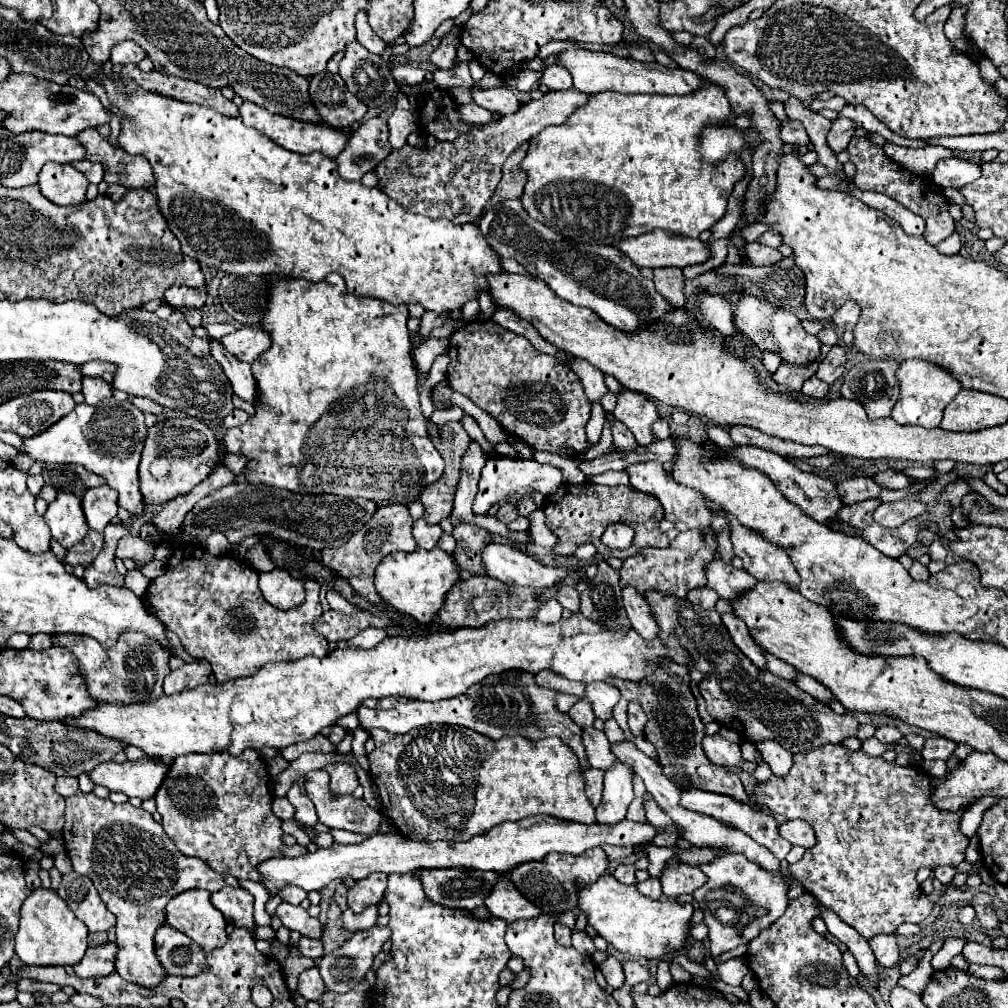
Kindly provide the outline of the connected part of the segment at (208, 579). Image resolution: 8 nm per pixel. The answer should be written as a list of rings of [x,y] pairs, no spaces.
[[[217,466],[213,474],[197,484],[193,492],[177,496],[163,504],[163,508],[151,518],[151,524],[163,532],[163,542],[169,542],[173,554],[169,558],[169,570],[151,580],[145,602],[157,610],[157,618],[173,630],[187,654],[193,658],[205,658],[213,666],[217,682],[227,682],[255,674],[267,662],[289,662],[305,656],[325,656],[329,644],[311,626],[321,616],[319,584],[315,580],[304,582],[306,597],[299,608],[279,610],[273,608],[259,592],[257,572],[241,558],[233,554],[213,556],[197,544],[177,542],[181,536],[181,524],[191,508],[217,488],[235,482],[237,476],[227,466]]]

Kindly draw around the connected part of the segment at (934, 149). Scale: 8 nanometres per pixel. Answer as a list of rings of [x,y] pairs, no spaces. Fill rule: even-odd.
[[[893,142],[883,144],[885,154],[899,162],[903,168],[911,170],[913,174],[929,176],[935,170],[935,164],[945,158],[958,158],[952,150],[941,148],[941,146],[925,146],[925,148],[907,148],[907,146],[897,146]]]

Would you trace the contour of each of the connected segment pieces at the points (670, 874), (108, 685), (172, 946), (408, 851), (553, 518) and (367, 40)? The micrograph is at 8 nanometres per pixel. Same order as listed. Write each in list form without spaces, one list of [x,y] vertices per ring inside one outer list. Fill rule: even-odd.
[[[671,866],[663,870],[661,884],[663,884],[663,894],[669,898],[681,896],[681,894],[693,894],[701,884],[705,884],[707,876],[693,866]]]
[[[127,632],[127,664],[119,658],[111,660],[107,650],[89,636],[77,636],[77,634],[57,634],[53,636],[53,646],[63,646],[73,652],[73,656],[79,662],[79,672],[87,684],[89,696],[93,696],[97,702],[145,702],[155,700],[163,694],[161,690],[161,678],[165,678],[169,668],[169,650],[163,644],[157,644],[157,640],[149,640],[143,632]]]
[[[161,924],[155,932],[155,952],[167,974],[197,976],[205,970],[205,952],[183,932]]]
[[[529,816],[517,822],[505,822],[483,836],[475,836],[467,842],[415,842],[401,834],[373,834],[361,844],[337,844],[333,842],[329,848],[319,848],[315,852],[307,852],[297,858],[269,858],[257,864],[257,872],[261,872],[261,884],[265,886],[269,896],[279,894],[285,886],[299,886],[305,892],[321,890],[333,880],[353,878],[361,880],[373,872],[385,874],[405,874],[417,868],[477,868],[477,870],[493,870],[493,872],[509,872],[523,862],[541,860],[549,852],[565,852],[565,854],[583,854],[595,846],[613,844],[613,846],[643,846],[651,842],[661,830],[649,822],[633,822],[621,820],[621,824],[577,824],[567,820],[557,820],[555,816]]]
[[[591,482],[583,484],[561,484],[553,496],[547,496],[543,502],[543,510],[547,516],[547,528],[557,534],[559,542],[553,546],[555,554],[571,556],[577,546],[591,542],[597,552],[603,558],[615,556],[615,558],[629,558],[637,554],[643,548],[665,548],[669,546],[669,538],[659,530],[659,522],[663,520],[663,508],[659,500],[653,500],[653,496],[645,496],[645,492],[637,492],[631,486],[597,486]],[[623,522],[629,524],[635,530],[635,540],[631,548],[627,550],[613,550],[601,544],[603,530],[613,524]]]
[[[357,12],[355,16],[355,28],[357,28],[357,40],[373,54],[383,54],[385,50],[385,42],[381,38],[377,38],[377,34],[369,28],[367,22],[367,12]]]

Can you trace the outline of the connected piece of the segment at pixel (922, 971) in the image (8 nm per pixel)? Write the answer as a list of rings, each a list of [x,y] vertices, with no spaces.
[[[937,940],[937,942],[933,942],[933,944],[923,952],[923,956],[919,958],[917,968],[915,968],[909,976],[901,976],[899,984],[901,984],[903,988],[907,988],[907,990],[911,990],[911,992],[915,992],[915,994],[921,994],[921,988],[925,988],[925,984],[929,982],[929,976],[933,974],[931,958],[941,950],[943,942],[945,942],[945,940]]]

